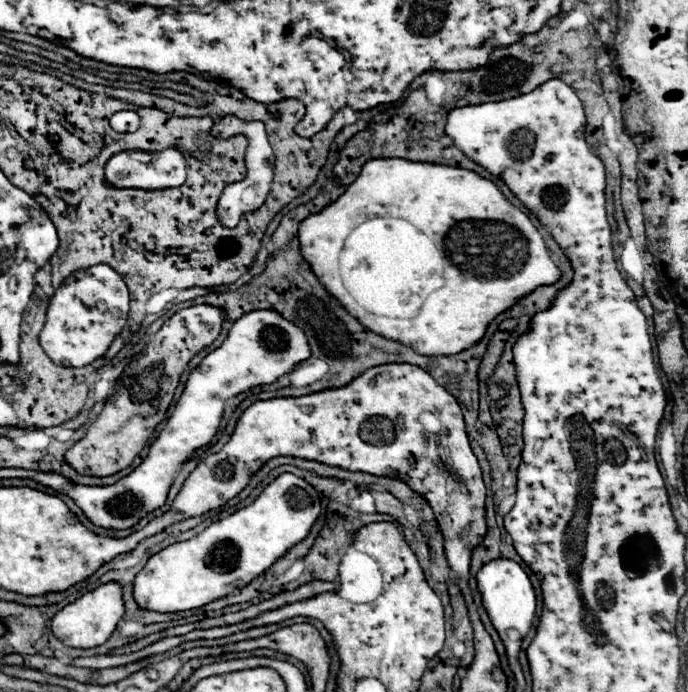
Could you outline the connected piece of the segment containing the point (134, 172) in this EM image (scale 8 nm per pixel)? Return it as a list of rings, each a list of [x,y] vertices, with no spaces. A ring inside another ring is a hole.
[[[167,148],[161,152],[147,152],[149,158],[139,156],[139,150],[125,150],[111,156],[105,164],[105,182],[115,188],[141,188],[141,190],[163,190],[175,188],[185,182],[185,158],[177,148]],[[127,172],[129,176],[119,180],[117,174]]]

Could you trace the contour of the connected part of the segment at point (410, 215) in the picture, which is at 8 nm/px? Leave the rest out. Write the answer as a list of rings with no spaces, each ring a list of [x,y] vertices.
[[[401,158],[369,160],[357,180],[333,204],[299,224],[299,242],[303,258],[311,264],[321,284],[351,316],[361,320],[361,324],[375,334],[397,340],[425,356],[453,356],[475,346],[483,340],[489,324],[501,312],[523,296],[535,292],[539,286],[551,286],[561,278],[559,266],[551,260],[551,252],[529,216],[515,208],[491,180],[459,166],[411,162]]]

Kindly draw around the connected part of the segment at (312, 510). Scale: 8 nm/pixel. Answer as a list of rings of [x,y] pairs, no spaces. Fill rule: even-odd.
[[[285,472],[253,504],[225,520],[213,522],[195,538],[171,544],[153,554],[135,578],[133,598],[141,608],[157,612],[191,610],[223,598],[235,588],[247,586],[289,548],[305,540],[319,514],[321,504],[315,488],[303,478]]]

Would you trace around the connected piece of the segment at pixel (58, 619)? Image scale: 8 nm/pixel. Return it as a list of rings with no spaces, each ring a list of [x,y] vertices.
[[[107,582],[97,586],[95,590],[83,594],[75,602],[67,604],[53,616],[53,634],[65,644],[73,648],[91,648],[91,646],[101,646],[109,640],[113,634],[117,622],[121,620],[125,612],[123,606],[123,588],[119,582]]]

